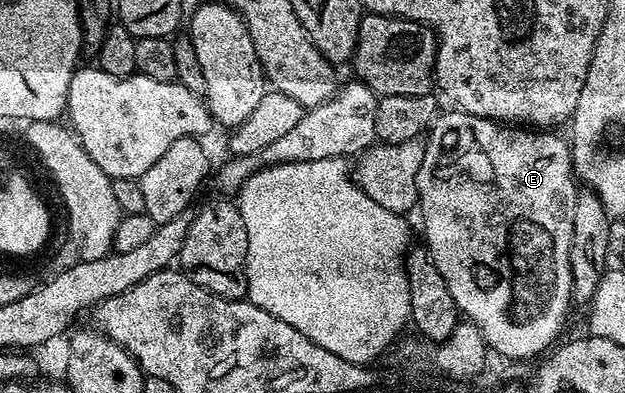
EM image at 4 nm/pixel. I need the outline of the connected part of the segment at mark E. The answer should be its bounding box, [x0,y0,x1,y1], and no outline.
[417,111,579,357]

